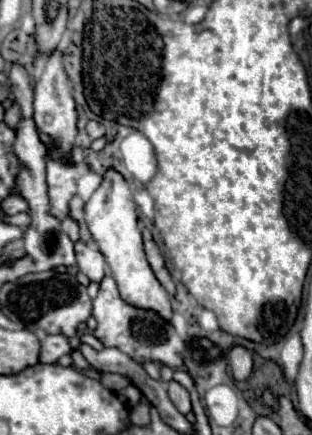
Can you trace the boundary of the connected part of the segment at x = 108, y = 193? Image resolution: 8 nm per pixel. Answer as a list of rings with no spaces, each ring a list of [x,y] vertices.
[[[107,169],[103,175],[103,181],[99,189],[91,195],[91,199],[85,203],[85,223],[93,235],[93,239],[99,245],[99,251],[103,253],[109,271],[113,279],[117,281],[121,297],[141,309],[153,309],[163,319],[171,319],[171,303],[169,295],[153,275],[141,241],[141,231],[137,227],[137,205],[133,201],[133,193],[129,189],[129,183],[121,173],[115,169]]]

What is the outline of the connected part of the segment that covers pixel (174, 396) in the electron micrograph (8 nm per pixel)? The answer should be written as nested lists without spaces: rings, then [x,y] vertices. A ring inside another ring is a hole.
[[[169,381],[169,397],[173,401],[173,405],[183,413],[187,415],[191,411],[191,401],[189,401],[189,393],[183,385],[179,385],[177,381]]]

